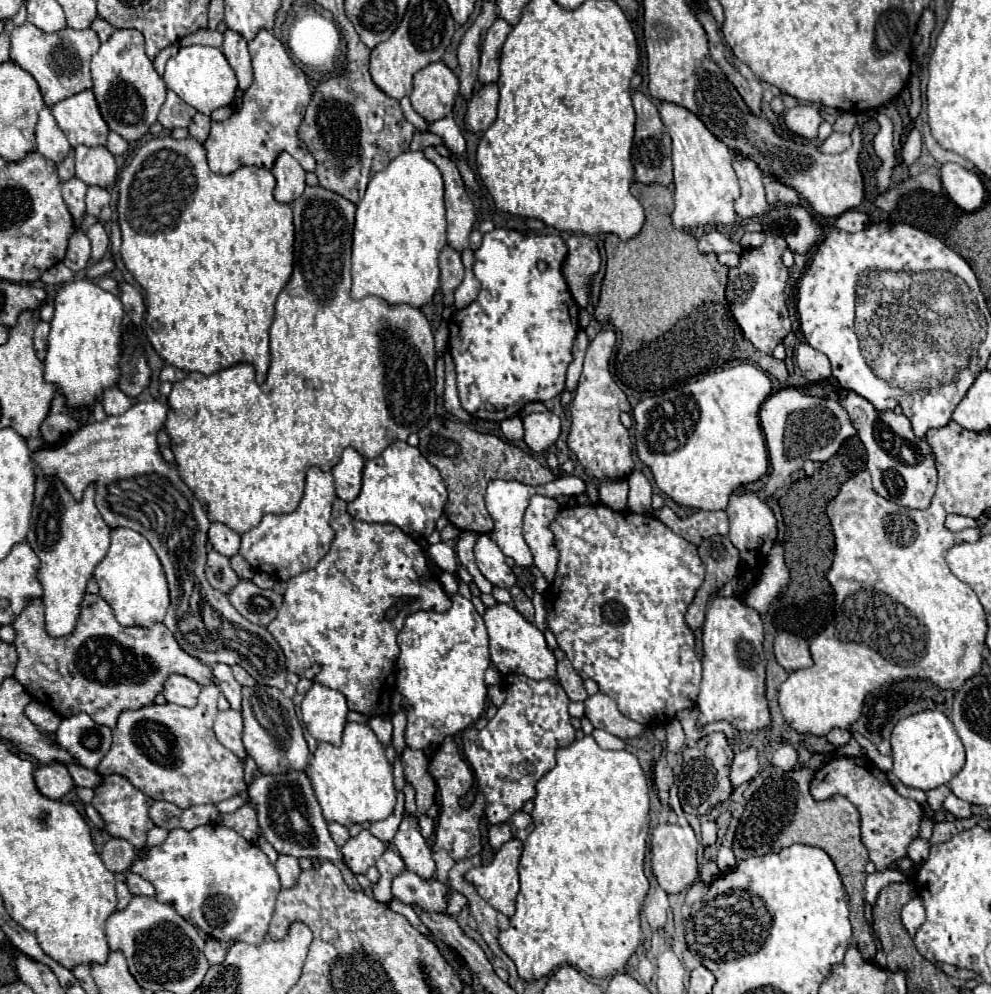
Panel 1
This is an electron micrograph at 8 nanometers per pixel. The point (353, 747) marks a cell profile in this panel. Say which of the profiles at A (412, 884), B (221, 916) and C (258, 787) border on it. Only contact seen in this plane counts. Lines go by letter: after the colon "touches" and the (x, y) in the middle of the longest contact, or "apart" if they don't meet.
A: apart
B: apart
C: touches (316, 797)

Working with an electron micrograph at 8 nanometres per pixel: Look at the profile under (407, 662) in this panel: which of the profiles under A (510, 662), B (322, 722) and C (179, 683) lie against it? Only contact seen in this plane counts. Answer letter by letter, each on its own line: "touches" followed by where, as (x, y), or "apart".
A: touches (488, 639)
B: apart
C: apart

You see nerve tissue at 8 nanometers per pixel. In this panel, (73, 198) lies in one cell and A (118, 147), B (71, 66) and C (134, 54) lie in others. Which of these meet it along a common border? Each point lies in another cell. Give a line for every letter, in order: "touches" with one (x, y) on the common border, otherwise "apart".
A: apart
B: apart
C: apart

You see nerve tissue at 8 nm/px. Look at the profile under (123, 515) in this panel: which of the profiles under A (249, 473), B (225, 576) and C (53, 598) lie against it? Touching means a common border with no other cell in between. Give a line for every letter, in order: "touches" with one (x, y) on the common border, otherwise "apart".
A: touches (193, 492)
B: touches (208, 579)
C: touches (81, 496)

